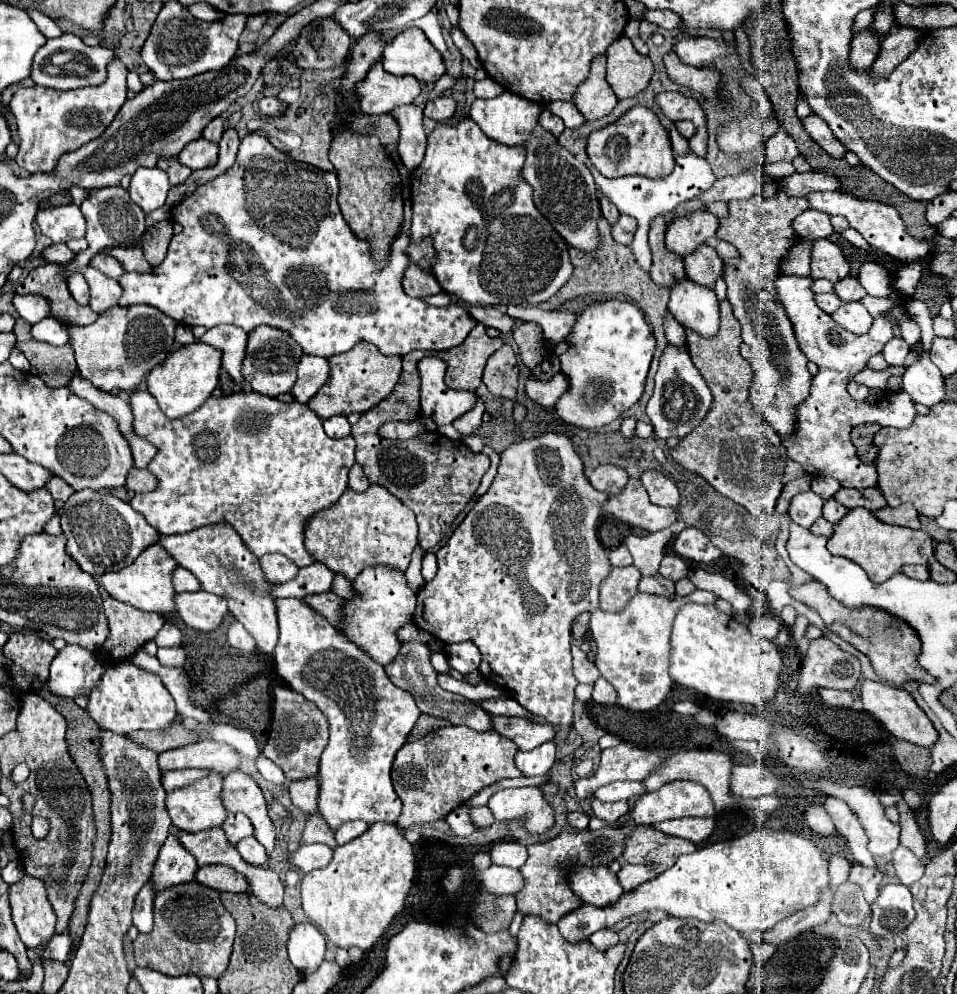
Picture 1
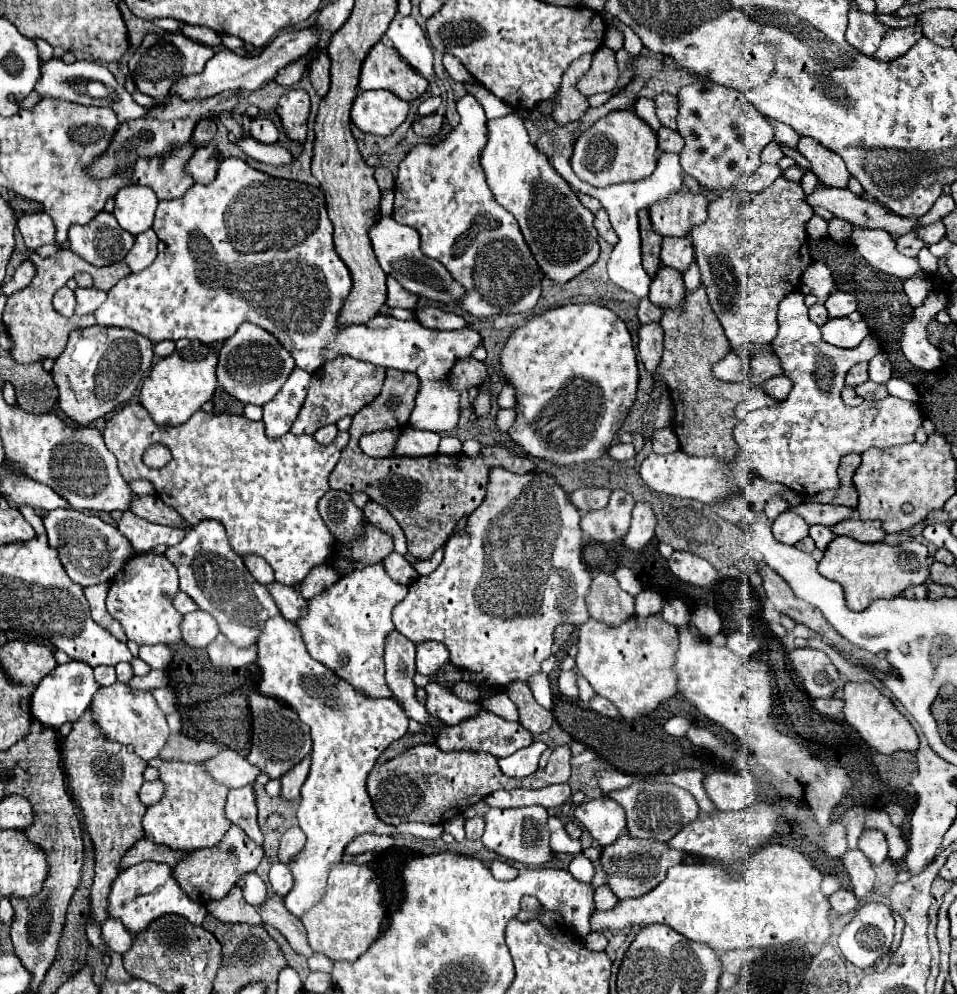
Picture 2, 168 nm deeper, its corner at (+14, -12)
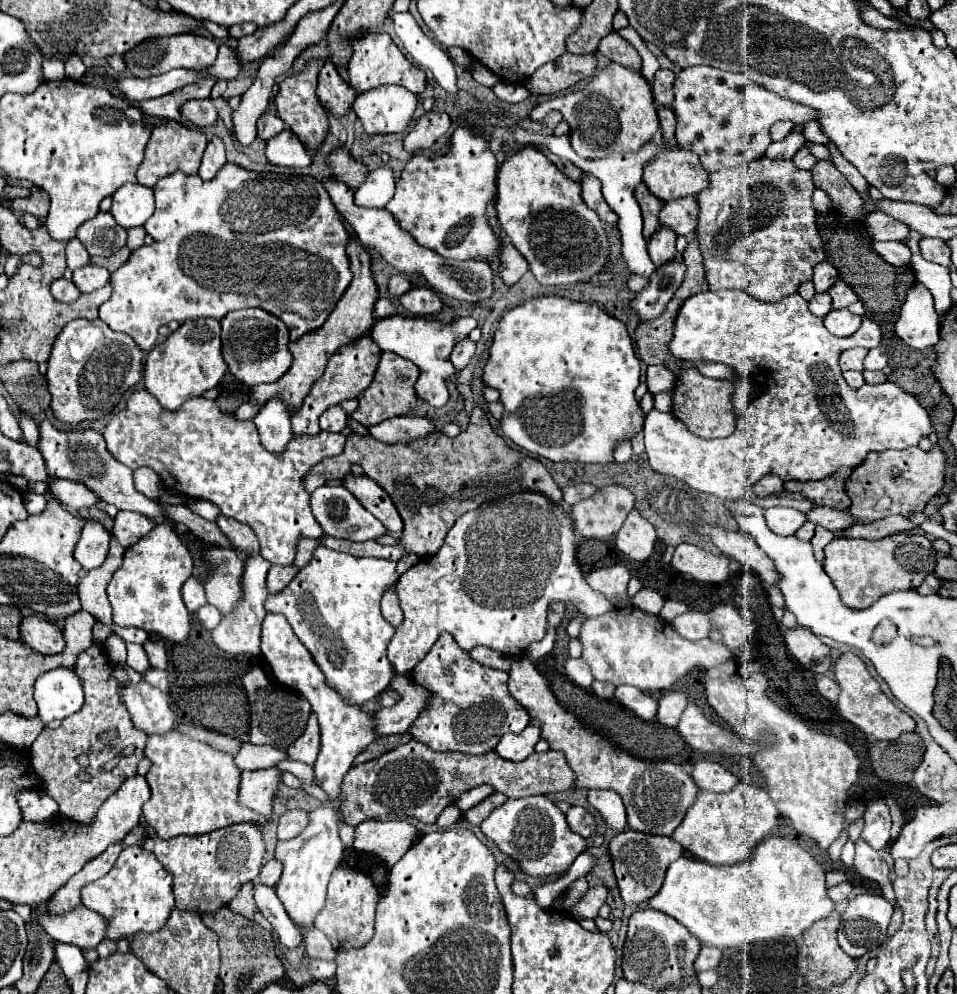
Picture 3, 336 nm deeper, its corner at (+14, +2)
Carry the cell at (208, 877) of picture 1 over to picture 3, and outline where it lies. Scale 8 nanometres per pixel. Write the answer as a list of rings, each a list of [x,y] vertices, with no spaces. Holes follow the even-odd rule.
[[[251,882],[243,884],[241,890],[235,894],[235,898],[233,898],[227,906],[229,906],[229,910],[233,910],[233,912],[237,912],[237,914],[243,914],[245,918],[251,918],[251,920],[255,920],[257,924],[261,924],[263,928],[271,930],[269,920],[267,920],[265,916],[261,916],[261,912],[257,910],[257,906],[255,906],[255,902],[253,902],[253,892],[251,892],[251,888],[253,888]]]

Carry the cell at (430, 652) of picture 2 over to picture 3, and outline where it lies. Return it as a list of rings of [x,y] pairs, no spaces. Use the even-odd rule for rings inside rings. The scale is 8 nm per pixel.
[[[443,632],[429,654],[413,668],[413,682],[425,686],[433,698],[411,726],[411,736],[433,750],[483,754],[493,750],[503,734],[523,732],[529,726],[529,712],[507,692],[507,672],[481,666],[461,650],[453,636]]]

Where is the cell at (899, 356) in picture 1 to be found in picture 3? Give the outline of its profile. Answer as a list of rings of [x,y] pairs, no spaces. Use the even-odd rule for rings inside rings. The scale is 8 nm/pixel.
[[[881,346],[869,350],[867,358],[865,358],[865,370],[883,370],[887,366],[887,356],[885,350]]]

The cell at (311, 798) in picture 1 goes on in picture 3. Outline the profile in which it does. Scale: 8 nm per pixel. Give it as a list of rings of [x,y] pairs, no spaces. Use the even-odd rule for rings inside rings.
[[[311,714],[303,736],[297,742],[293,742],[293,746],[287,748],[287,758],[313,766],[317,758],[317,750],[319,750],[319,724],[317,724],[317,716]]]

